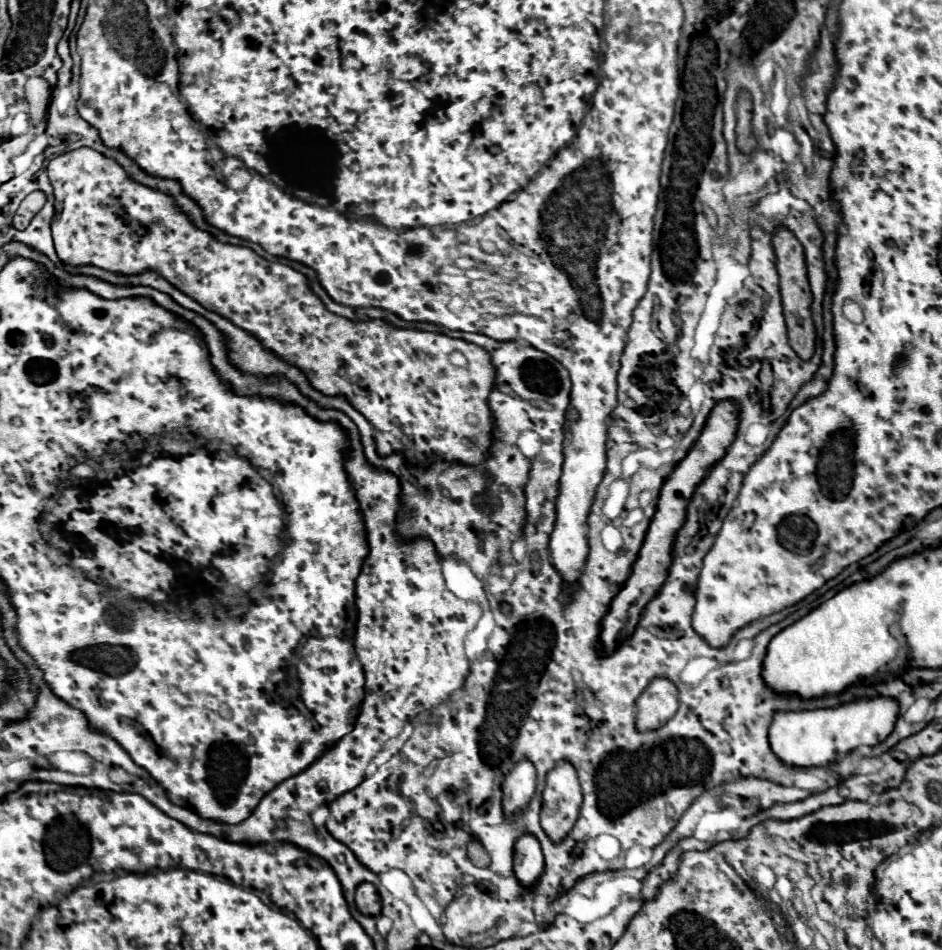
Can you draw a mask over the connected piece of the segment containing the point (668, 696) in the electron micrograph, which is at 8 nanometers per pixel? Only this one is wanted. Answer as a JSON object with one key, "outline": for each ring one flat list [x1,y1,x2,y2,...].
{"outline":[[656,678,636,700,636,730,650,732,664,726,678,710,678,690,670,680]]}

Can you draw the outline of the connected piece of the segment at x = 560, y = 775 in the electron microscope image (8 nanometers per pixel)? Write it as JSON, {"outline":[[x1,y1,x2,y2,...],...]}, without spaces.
{"outline":[[560,762,548,772,542,798,540,824,546,836,554,844,560,844,576,824,582,806,580,782,570,762]]}

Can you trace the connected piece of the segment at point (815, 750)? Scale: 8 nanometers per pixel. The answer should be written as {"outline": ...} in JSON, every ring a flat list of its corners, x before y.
{"outline":[[888,698,858,700,838,708,778,712,770,726,770,748,774,756,792,768,822,768,838,762,840,756,850,754,856,746,876,746,894,730,898,718,898,704]]}

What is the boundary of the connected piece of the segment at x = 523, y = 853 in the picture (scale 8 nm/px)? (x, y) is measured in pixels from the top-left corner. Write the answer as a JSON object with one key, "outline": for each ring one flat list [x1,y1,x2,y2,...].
{"outline":[[520,836,514,852,514,874,524,888,534,888,544,872,544,856,534,836]]}

